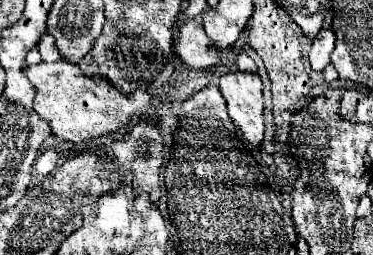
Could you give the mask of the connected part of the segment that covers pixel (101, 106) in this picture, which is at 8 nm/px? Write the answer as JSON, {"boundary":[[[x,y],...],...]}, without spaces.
{"boundary":[[[40,61],[38,65],[26,65],[24,75],[36,89],[34,111],[40,115],[40,119],[44,119],[50,125],[52,135],[74,143],[102,137],[108,131],[118,131],[120,127],[124,127],[124,123],[128,125],[136,111],[152,105],[152,97],[148,91],[140,89],[134,95],[124,95],[124,91],[118,91],[118,87],[114,89],[112,83],[108,83],[106,79],[94,81],[92,77],[84,75],[80,67],[70,63]]]}

